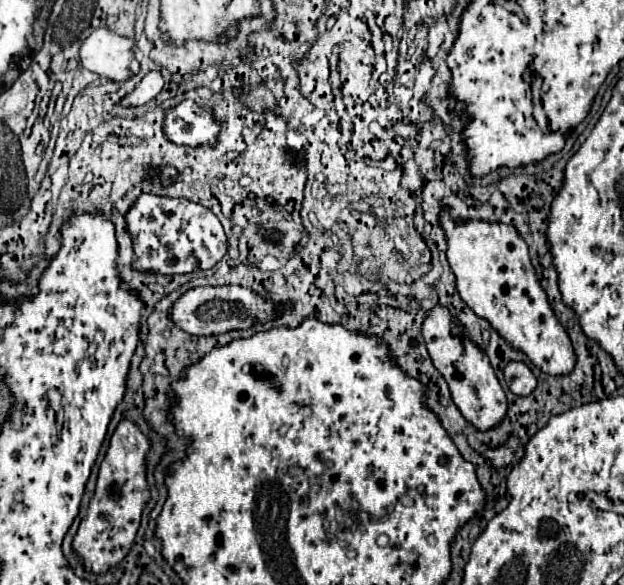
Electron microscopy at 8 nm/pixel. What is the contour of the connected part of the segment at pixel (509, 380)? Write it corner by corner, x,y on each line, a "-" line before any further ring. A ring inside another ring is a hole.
510,361
504,367
504,379
506,385
514,395
530,395
536,387
536,377
530,371
530,367
522,361

